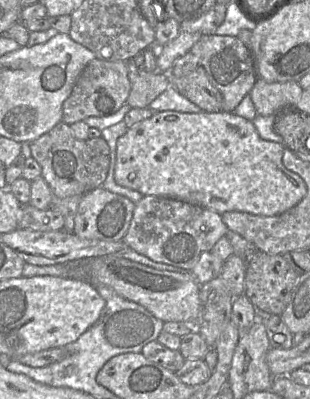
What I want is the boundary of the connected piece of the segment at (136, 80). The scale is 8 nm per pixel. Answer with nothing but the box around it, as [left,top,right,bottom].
[125,60,172,109]

